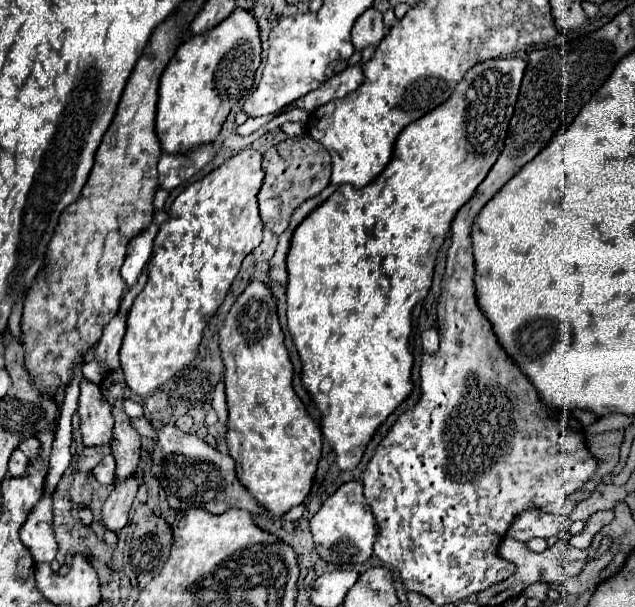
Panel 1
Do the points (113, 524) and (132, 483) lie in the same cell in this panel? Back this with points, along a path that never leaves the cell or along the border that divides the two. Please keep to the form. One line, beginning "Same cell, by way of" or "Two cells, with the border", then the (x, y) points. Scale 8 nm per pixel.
Same cell, by way of (119, 504)

